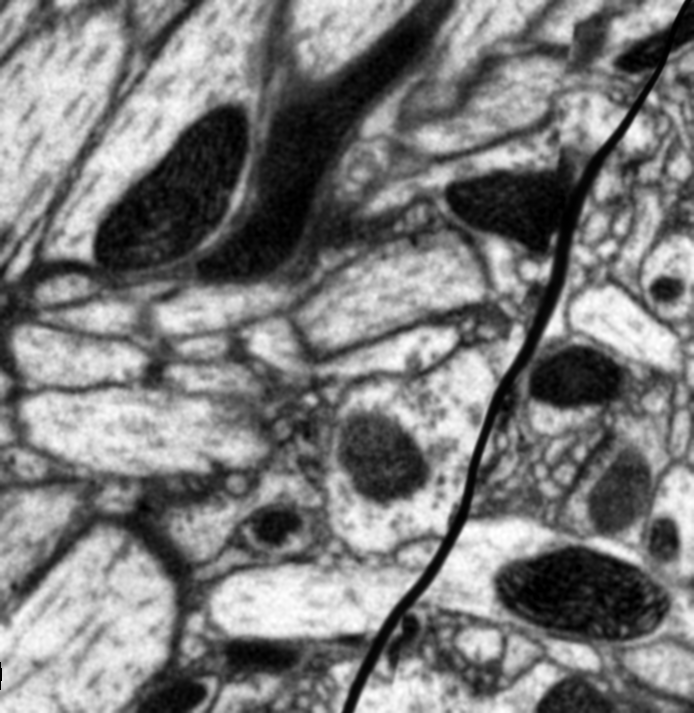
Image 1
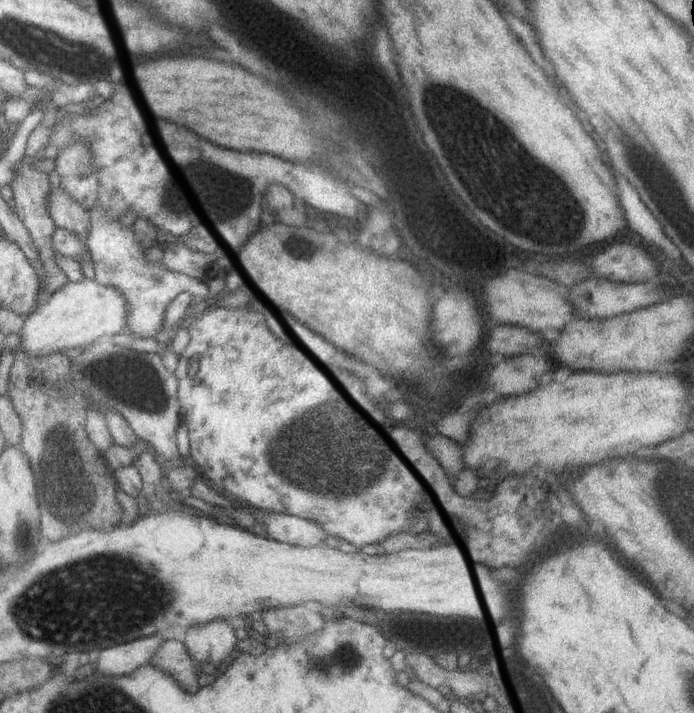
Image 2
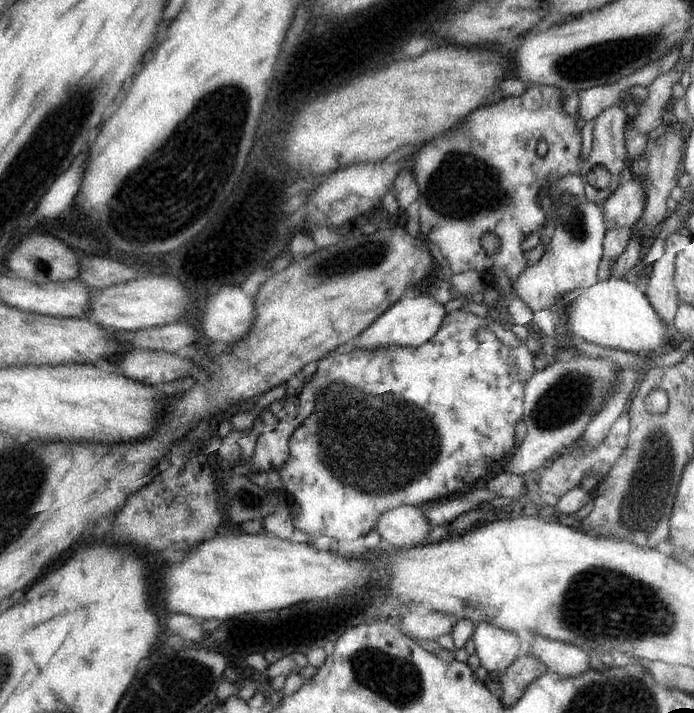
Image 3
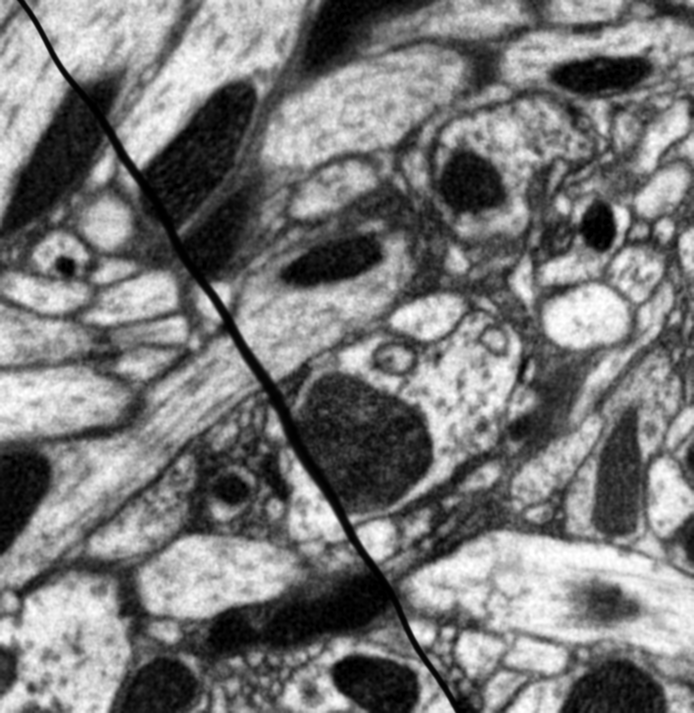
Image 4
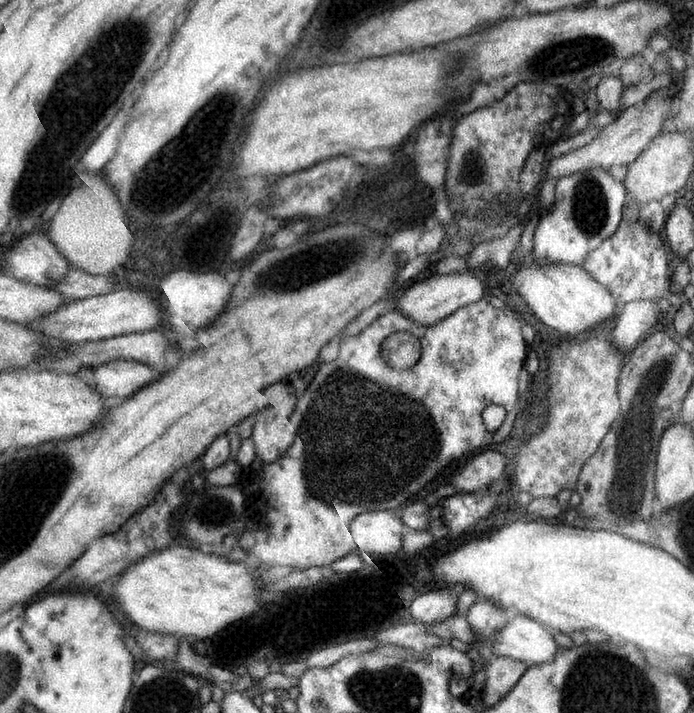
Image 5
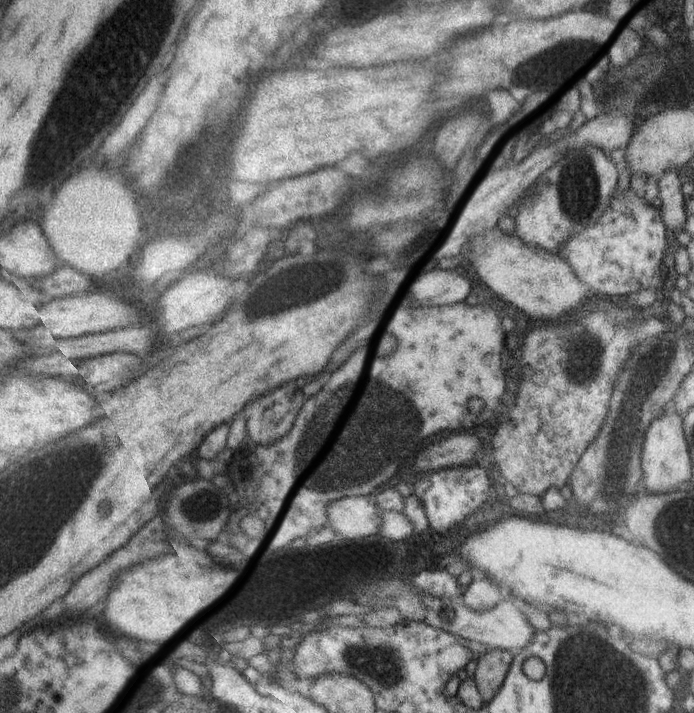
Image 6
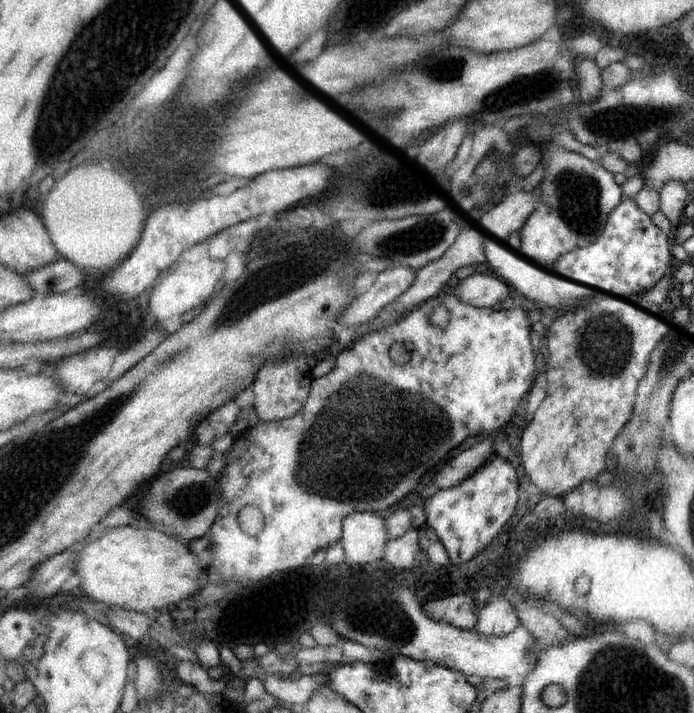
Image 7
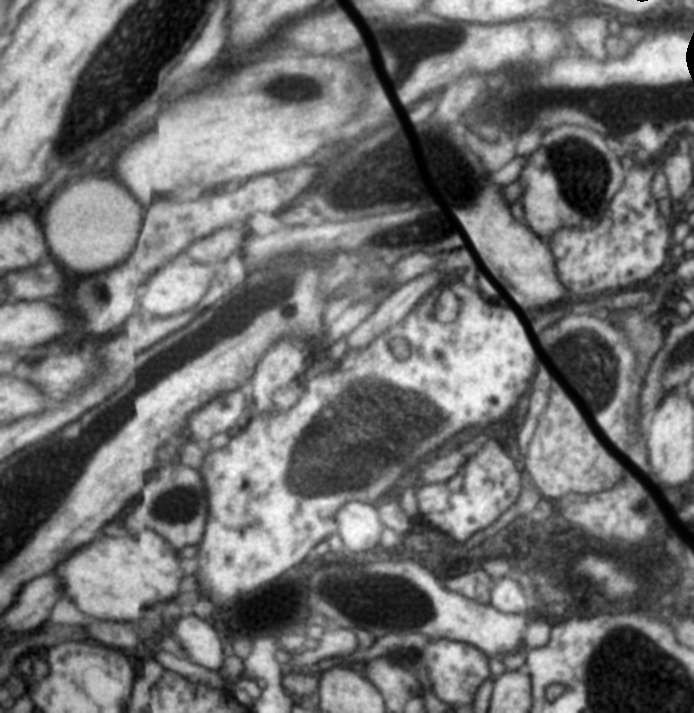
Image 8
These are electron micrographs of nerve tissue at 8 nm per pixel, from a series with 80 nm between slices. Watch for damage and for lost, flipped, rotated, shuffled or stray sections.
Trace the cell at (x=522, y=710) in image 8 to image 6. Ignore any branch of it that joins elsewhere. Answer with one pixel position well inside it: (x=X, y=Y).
(x=489, y=674)

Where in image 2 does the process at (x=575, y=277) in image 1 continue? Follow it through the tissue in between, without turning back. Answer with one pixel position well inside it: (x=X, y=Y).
(x=119, y=259)

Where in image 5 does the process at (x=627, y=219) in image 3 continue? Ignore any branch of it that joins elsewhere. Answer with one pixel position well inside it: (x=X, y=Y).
(x=661, y=168)

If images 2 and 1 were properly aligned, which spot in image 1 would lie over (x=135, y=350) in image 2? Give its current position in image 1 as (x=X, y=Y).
(x=552, y=344)

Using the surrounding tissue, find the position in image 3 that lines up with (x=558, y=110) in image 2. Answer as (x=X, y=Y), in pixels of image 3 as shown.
(x=124, y=105)

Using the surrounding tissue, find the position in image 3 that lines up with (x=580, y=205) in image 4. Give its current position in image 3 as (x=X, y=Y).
(x=560, y=201)

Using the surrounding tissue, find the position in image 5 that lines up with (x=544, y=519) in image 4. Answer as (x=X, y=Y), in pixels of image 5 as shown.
(x=552, y=506)

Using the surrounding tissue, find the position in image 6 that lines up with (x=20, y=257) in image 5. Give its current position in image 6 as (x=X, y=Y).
(x=16, y=253)

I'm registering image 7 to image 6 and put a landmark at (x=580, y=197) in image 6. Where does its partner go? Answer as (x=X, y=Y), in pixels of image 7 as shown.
(x=584, y=222)

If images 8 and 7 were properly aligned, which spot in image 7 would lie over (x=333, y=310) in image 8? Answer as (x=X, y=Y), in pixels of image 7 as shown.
(x=332, y=309)

